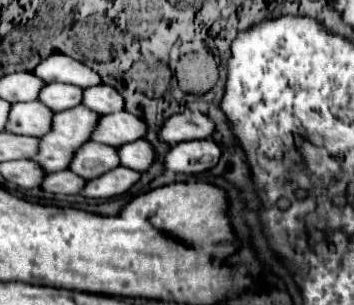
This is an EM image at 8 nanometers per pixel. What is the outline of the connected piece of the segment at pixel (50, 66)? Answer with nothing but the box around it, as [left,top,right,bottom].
[35,54,101,88]

